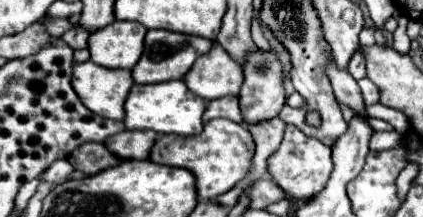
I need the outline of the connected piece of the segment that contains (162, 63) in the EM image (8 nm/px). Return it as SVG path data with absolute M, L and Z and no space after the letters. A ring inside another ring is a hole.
M154 29L146 33L146 47L144 53L140 57L140 61L136 63L136 67L132 69L134 81L136 83L162 83L162 81L172 81L172 79L184 79L184 75L188 73L188 69L192 67L192 63L208 53L212 49L212 41L198 37L198 35L184 35L184 33L174 33L174 31L164 31L164 29Z

